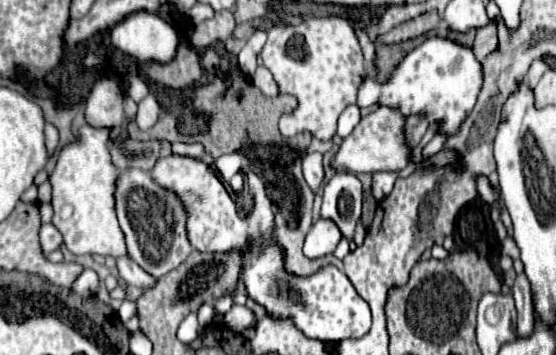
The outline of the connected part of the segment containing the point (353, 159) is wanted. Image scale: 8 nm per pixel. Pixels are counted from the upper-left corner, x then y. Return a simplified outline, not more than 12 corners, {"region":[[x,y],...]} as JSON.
{"region":[[379,106],[343,140],[339,170],[399,172],[407,116]]}

